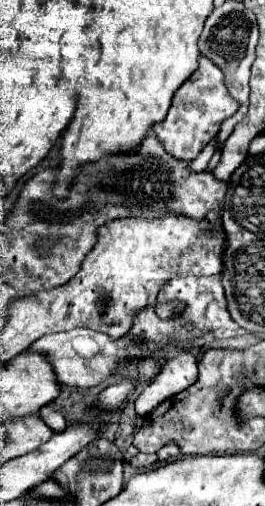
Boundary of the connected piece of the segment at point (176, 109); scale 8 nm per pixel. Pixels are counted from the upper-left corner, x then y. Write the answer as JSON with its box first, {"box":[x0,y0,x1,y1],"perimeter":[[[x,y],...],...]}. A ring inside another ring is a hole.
{"box":[153,58,239,160],"perimeter":[[[199,58],[199,68],[189,76],[173,96],[173,104],[163,122],[153,124],[153,132],[163,142],[165,150],[181,160],[193,160],[203,150],[203,146],[217,136],[223,120],[239,110],[239,102],[229,94],[225,86],[225,74],[209,58]]]}

